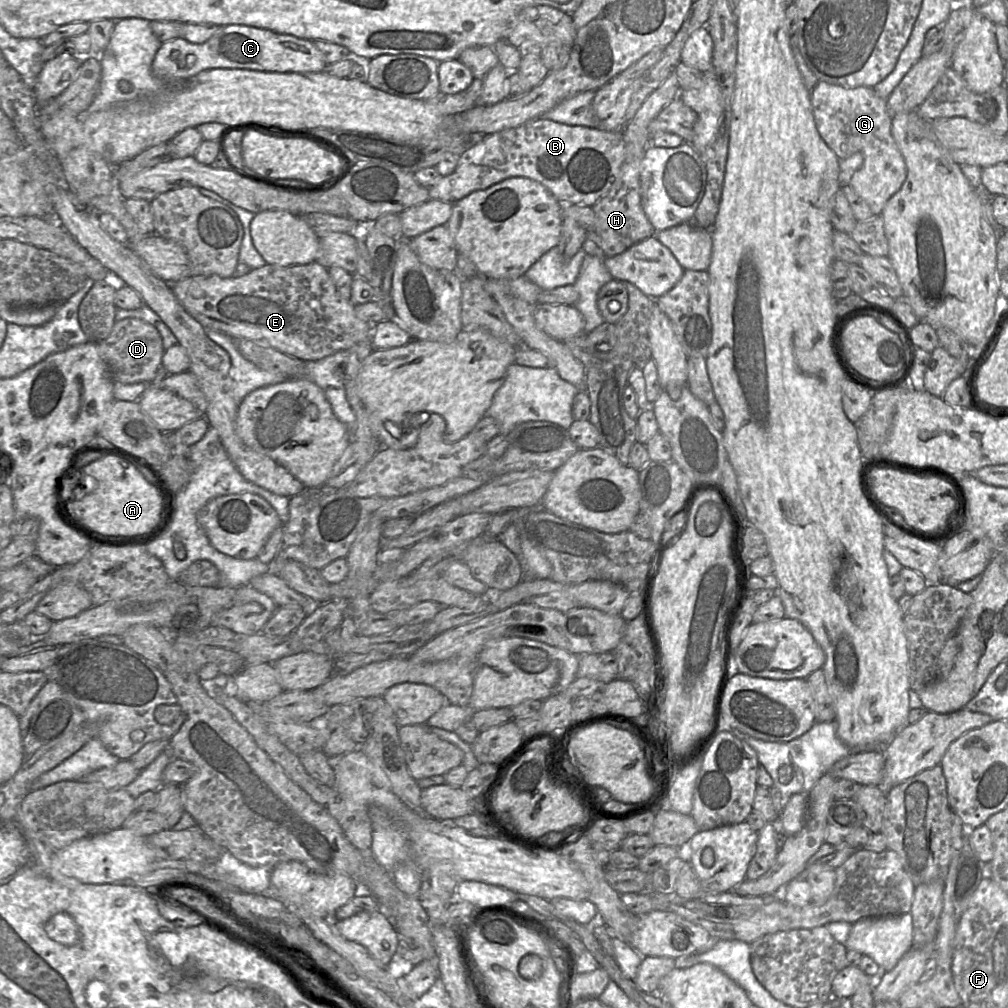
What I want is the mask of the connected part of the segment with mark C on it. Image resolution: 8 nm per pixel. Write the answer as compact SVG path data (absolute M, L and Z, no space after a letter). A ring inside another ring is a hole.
M226 25L204 43L195 44L178 37L161 44L152 63L153 73L166 82L185 82L200 72L216 68L249 69L263 72L321 72L327 63L310 39L246 25Z

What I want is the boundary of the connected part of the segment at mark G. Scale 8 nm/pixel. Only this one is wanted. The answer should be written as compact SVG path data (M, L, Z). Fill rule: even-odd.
M819 81L811 91L811 105L821 138L839 159L846 159L857 152L863 155L863 164L849 184L868 204L872 213L880 215L886 202L901 188L907 174L904 158L891 133L892 118L888 114L887 101L879 97L872 87L845 88Z

